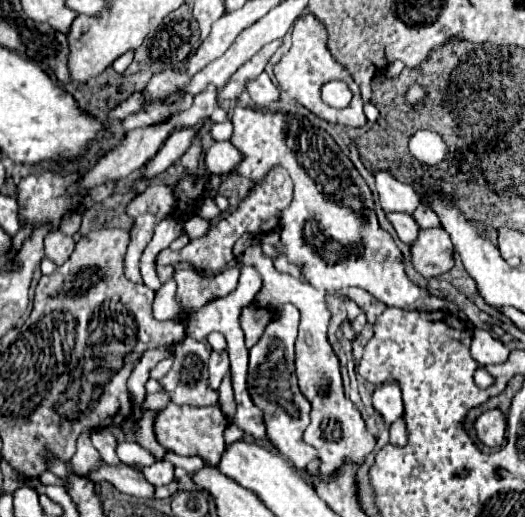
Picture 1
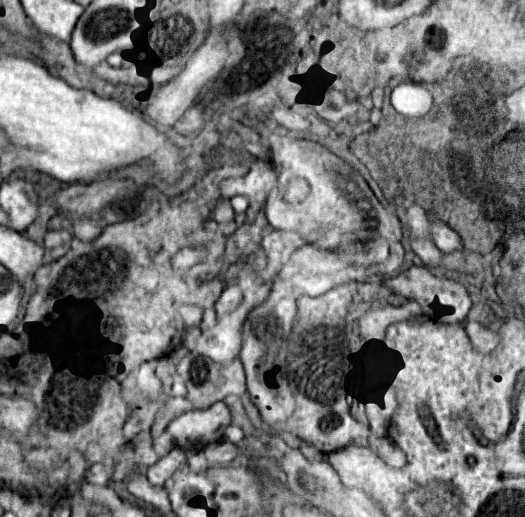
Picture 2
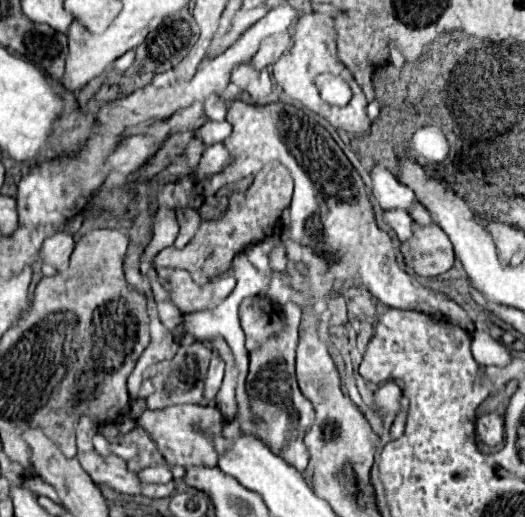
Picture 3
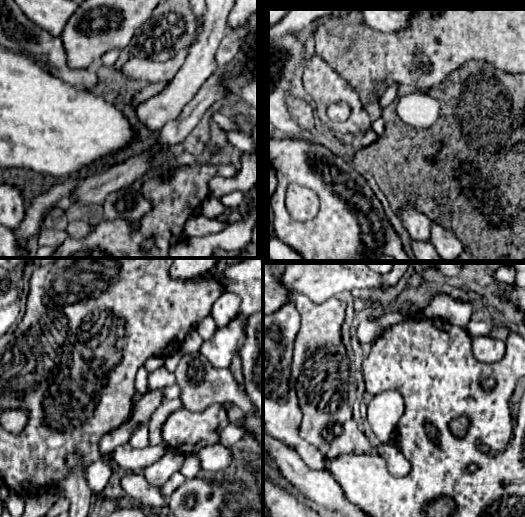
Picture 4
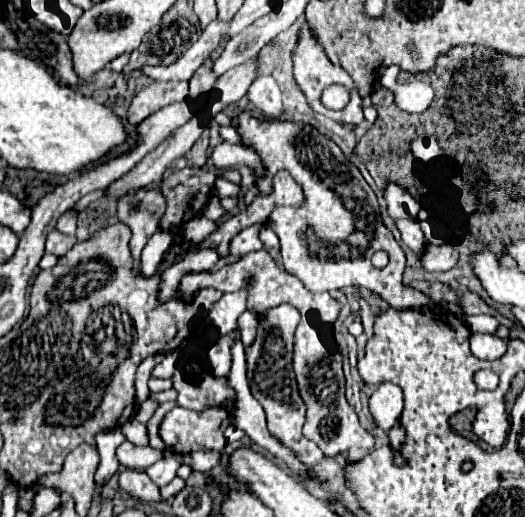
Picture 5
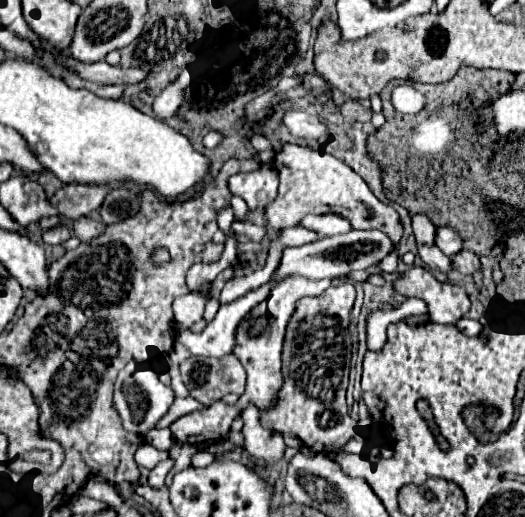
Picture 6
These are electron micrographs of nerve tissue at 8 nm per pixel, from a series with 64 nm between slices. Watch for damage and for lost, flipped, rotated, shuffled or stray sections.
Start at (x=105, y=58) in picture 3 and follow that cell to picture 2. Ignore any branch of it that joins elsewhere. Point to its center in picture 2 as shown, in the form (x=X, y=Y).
(x=114, y=22)

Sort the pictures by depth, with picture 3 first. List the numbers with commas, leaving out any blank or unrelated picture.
3, 1, 5, 4, 2, 6

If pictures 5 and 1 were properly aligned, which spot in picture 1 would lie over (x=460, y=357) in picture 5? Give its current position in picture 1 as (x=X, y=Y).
(x=460, y=357)

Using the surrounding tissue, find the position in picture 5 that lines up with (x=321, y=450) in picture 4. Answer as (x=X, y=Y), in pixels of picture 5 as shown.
(x=319, y=444)

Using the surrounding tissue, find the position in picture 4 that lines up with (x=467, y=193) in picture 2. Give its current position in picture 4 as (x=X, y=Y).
(x=474, y=204)

